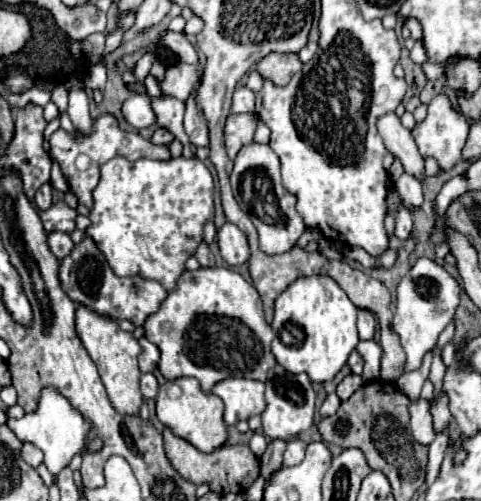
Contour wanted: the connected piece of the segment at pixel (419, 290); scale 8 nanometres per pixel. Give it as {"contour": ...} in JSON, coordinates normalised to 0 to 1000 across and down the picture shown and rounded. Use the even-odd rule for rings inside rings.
{"contour":[[[873,513],[827,569],[827,601],[815,641],[815,657],[832,669],[832,689],[844,705],[844,741],[869,737],[877,713],[906,693],[911,669],[940,641],[952,605],[956,605],[952,561],[906,521]]]}

